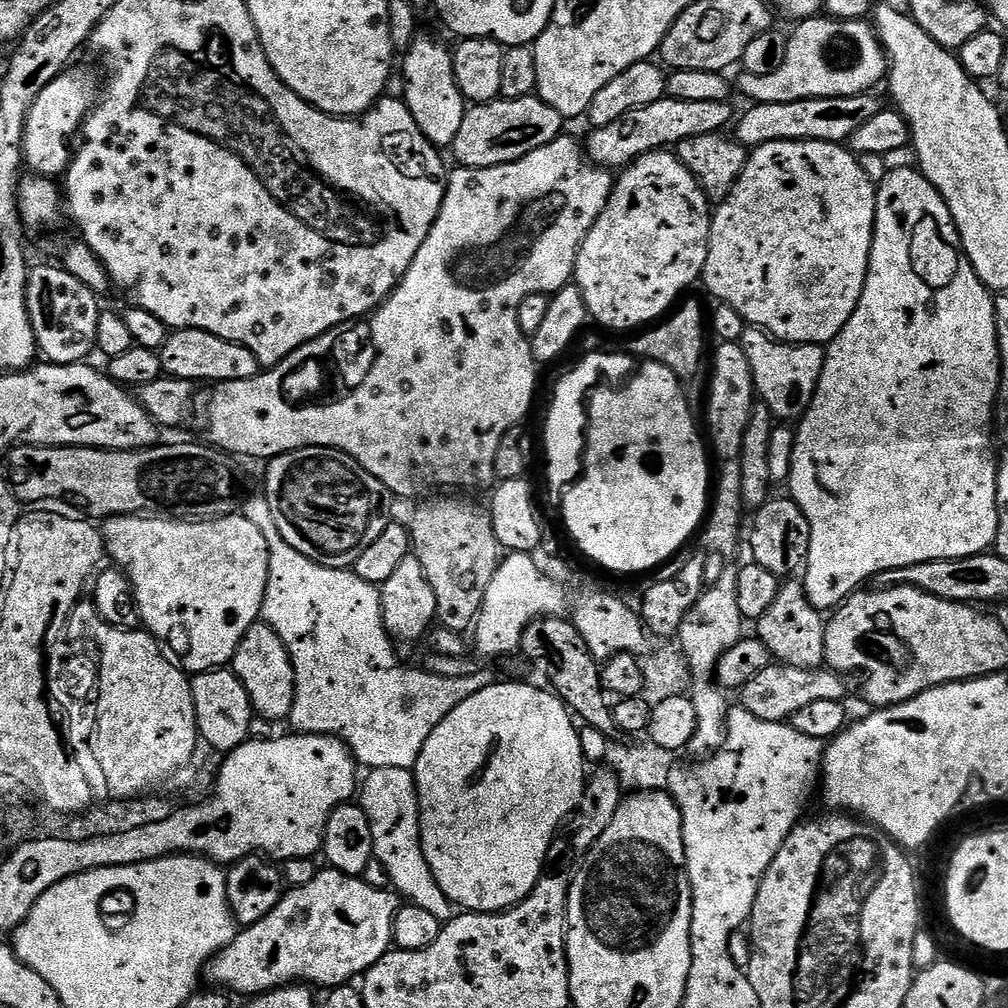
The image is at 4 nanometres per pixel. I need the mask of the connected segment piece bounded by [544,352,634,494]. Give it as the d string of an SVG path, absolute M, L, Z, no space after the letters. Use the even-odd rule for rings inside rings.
M592 352L573 372L568 372L561 378L560 385L552 396L548 425L544 428L544 450L548 453L548 484L557 494L575 484L582 475L584 441L588 427L586 401L590 393L599 389L605 382L627 381L634 372L633 357L629 356L624 352L618 353L617 356L611 356L608 352Z

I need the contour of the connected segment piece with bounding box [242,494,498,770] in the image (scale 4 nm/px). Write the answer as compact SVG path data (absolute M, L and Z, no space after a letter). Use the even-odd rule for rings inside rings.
M257 494L257 496L252 496L247 500L248 497L243 501L242 515L250 522L254 522L254 526L258 526L262 538L266 538L268 543L268 585L264 595L262 620L263 623L272 627L274 634L278 634L278 638L282 638L282 642L292 659L292 669L296 679L294 706L290 717L290 724L296 727L293 729L297 733L309 736L335 736L343 744L348 745L357 765L364 767L365 764L365 769L368 770L385 768L386 766L415 769L418 758L422 754L422 746L426 746L426 738L430 738L430 734L434 734L434 726L438 726L438 722L442 722L442 718L446 718L446 714L450 714L450 710L462 706L462 702L466 702L466 698L478 694L478 690L486 690L486 686L497 683L498 676L495 676L492 672L472 672L469 676L431 676L430 673L423 672L420 668L407 668L406 665L400 664L395 650L392 649L394 641L389 636L388 631L384 629L384 615L380 605L379 587L363 580L354 570L322 566L318 562L298 554L298 550L294 550L294 546L290 546L290 542L286 542L282 538L282 534L278 534L278 526L274 526L274 514L270 514L268 497Z

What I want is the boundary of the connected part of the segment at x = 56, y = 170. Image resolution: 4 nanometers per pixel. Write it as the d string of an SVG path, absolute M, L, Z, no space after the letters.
M76 67L61 72L50 86L46 86L46 90L42 90L42 94L38 94L34 106L30 106L24 135L24 162L37 176L60 178L67 173L72 165L74 141L81 135L84 119L96 105L98 80L96 84L95 78L86 69Z

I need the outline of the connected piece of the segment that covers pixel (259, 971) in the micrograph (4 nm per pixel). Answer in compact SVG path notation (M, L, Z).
M328 866L325 869L325 872L324 869L317 871L316 877L307 884L289 887L282 899L278 902L278 906L274 910L270 910L270 914L266 914L266 918L262 918L257 924L249 924L243 930L237 931L236 937L222 951L217 952L208 961L206 965L206 980L208 978L209 982L212 983L209 985L215 986L220 990L227 990L229 993L237 992L238 995L244 996L243 998L255 998L264 995L266 992L272 992L275 988L287 988L299 984L315 986L317 989L320 987L324 988L323 990L331 990L340 987L342 984L355 981L355 976L356 979L363 977L364 973L374 966L374 962L382 959L394 944L396 916L402 907L401 897L395 891L387 888L370 886L361 877L347 876L345 872L340 872L337 868Z

